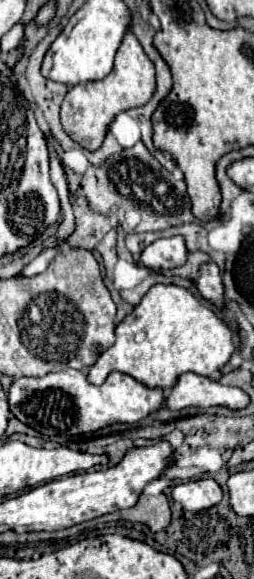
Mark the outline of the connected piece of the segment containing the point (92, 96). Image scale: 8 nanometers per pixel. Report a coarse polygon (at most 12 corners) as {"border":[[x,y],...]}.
{"border":[[127,32],[111,74],[77,84],[61,124],[89,152],[119,112],[155,94],[155,66]]}

